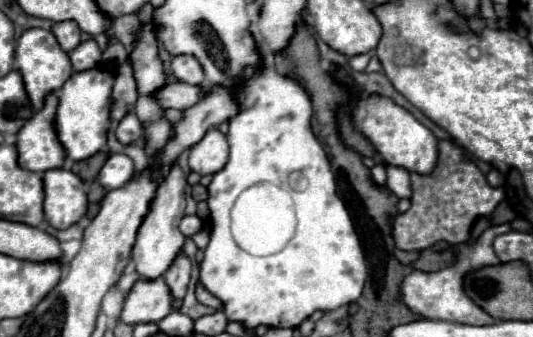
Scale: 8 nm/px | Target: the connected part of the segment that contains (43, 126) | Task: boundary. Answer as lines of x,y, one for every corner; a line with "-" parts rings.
50,93
46,97
44,109
34,113
34,117
28,119
28,123
16,135
18,163
22,169
44,173
64,165
66,155
54,125
56,107
58,107
58,97
56,93

